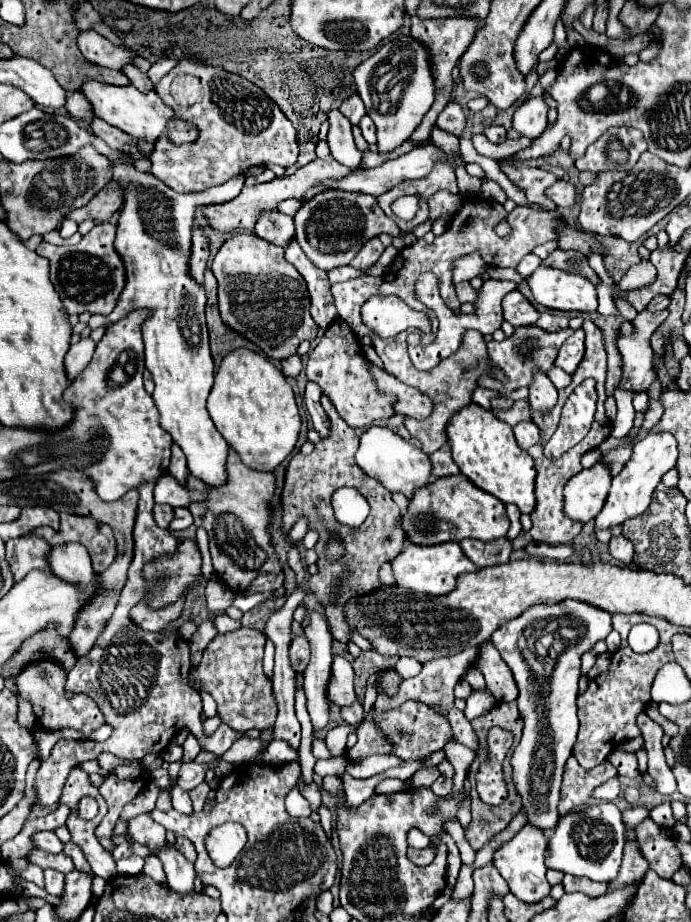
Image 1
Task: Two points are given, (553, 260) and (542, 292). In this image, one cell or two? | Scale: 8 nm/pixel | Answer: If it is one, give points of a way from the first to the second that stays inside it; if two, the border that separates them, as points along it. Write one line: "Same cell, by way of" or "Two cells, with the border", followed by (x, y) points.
Two cells, with the border (542, 265), (558, 268), (564, 270), (565, 272), (580, 274), (581, 276), (587, 278), (587, 280), (590, 280), (596, 287)

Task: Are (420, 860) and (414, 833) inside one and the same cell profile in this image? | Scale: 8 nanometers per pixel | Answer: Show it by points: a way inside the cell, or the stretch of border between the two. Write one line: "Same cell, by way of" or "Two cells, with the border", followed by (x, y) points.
Two cells, with the border (408, 846), (422, 850), (426, 848), (431, 842)

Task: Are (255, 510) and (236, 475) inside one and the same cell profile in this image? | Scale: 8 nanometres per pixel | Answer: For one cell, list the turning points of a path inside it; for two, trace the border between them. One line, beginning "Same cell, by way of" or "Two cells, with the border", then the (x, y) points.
Same cell, by way of (252, 491)

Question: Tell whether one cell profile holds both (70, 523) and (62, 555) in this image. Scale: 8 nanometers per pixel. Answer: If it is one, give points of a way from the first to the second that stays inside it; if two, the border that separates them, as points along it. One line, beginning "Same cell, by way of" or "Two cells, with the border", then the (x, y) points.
Two cells, with the border (51, 548), (68, 543), (82, 544), (87, 549), (87, 552), (91, 557), (92, 565), (96, 574)

